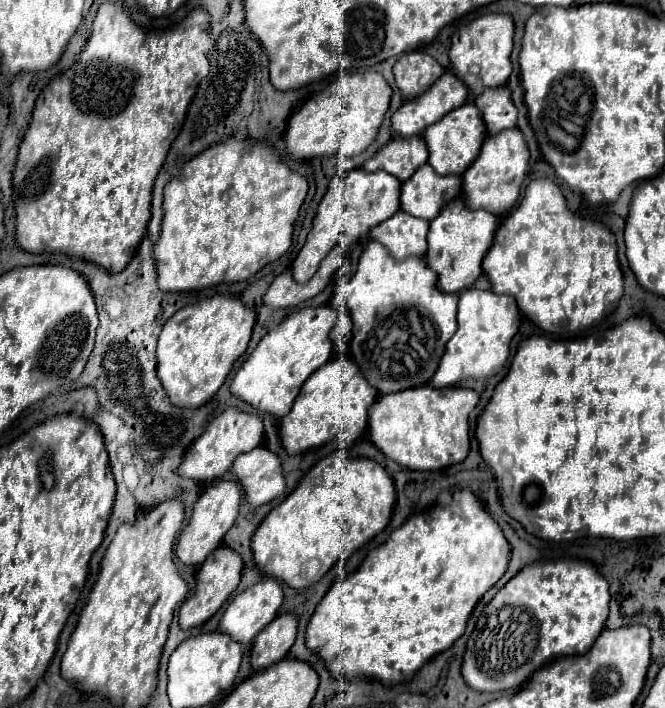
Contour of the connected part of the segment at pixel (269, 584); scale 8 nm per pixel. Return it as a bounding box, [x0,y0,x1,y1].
[220,579,282,645]

